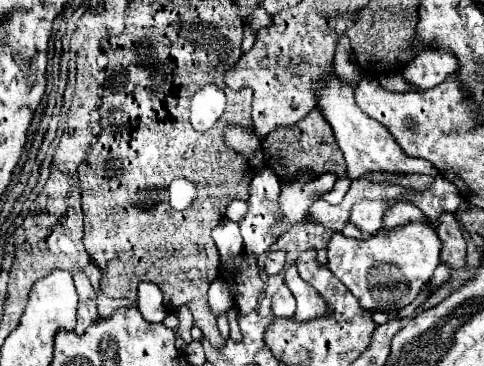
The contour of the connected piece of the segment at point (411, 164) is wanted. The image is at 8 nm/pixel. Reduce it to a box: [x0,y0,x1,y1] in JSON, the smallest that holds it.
[318,74,434,178]

